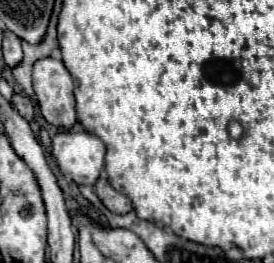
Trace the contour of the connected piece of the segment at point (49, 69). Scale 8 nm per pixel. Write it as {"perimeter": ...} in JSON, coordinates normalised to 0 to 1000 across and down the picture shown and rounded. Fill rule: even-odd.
{"perimeter":[[[201,217],[142,224],[120,255],[120,338],[172,468],[223,490],[259,490],[274,468],[274,361],[266,300]]]}

